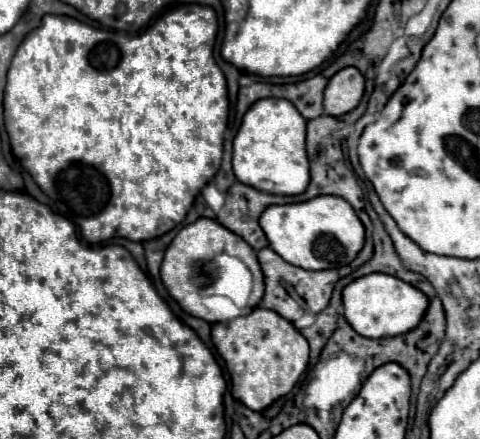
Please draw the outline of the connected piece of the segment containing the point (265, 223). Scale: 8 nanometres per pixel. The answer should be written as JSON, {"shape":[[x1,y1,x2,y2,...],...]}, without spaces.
{"shape":[[316,196,300,204,268,206,260,218,270,248,292,266,304,270,328,270,348,266,362,250,366,236,364,224,352,206,340,196]]}

